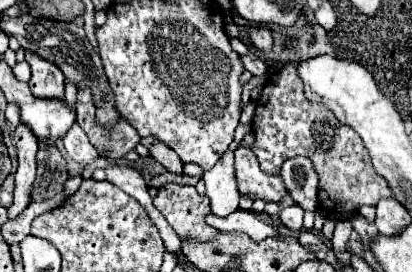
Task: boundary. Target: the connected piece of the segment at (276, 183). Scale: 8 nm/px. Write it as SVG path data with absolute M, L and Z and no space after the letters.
M248 133L244 137L244 145L234 151L234 155L236 155L234 173L236 173L236 183L238 183L238 191L241 195L238 208L244 211L252 208L251 199L280 201L286 195L286 187L282 185L282 179L268 175L260 169L258 159L250 149L252 141L254 141L254 135Z

